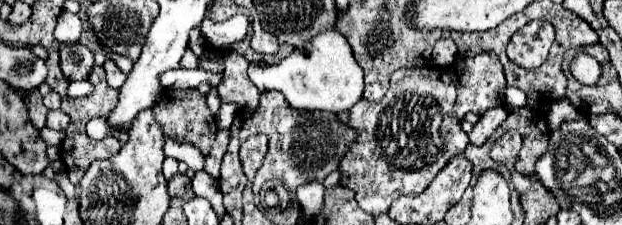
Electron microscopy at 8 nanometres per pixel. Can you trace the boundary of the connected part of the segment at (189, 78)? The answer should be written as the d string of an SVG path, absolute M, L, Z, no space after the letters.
M172 69L162 75L162 87L164 89L178 89L178 87L198 87L198 83L210 83L212 87L218 87L222 83L222 73L204 73L204 69Z

